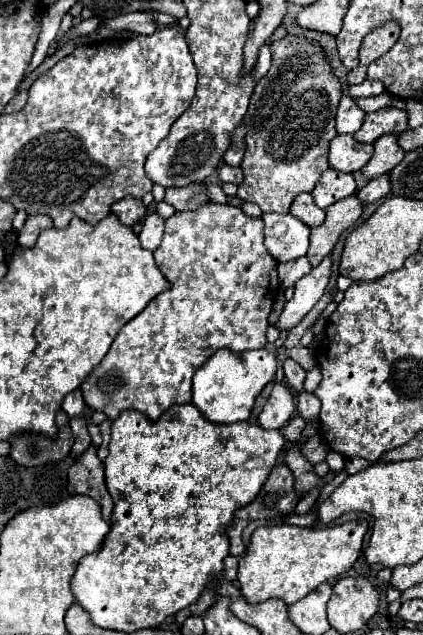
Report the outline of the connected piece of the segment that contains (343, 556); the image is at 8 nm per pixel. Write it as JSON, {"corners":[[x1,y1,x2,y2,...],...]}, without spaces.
{"corners":[[348,521,322,529,298,525,258,527,252,533,246,555,238,563,240,593,248,603,260,603,264,599,276,597,286,605,292,605,318,585,346,573,358,559,366,533,368,521]]}

